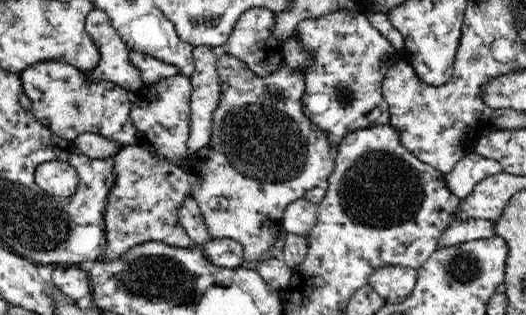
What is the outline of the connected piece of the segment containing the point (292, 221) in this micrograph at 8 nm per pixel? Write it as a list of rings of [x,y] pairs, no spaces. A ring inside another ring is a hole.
[[[303,196],[287,205],[281,225],[288,233],[308,235],[317,219],[318,205]]]

